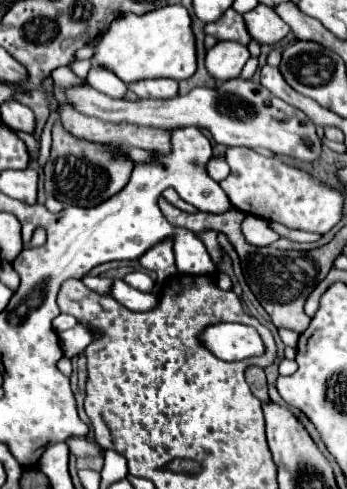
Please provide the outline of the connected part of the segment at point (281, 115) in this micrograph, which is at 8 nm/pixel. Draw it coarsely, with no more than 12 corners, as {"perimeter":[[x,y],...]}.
{"perimeter":[[230,79],[164,101],[64,89],[108,123],[208,129],[226,147],[316,161],[302,111],[256,81]]}

